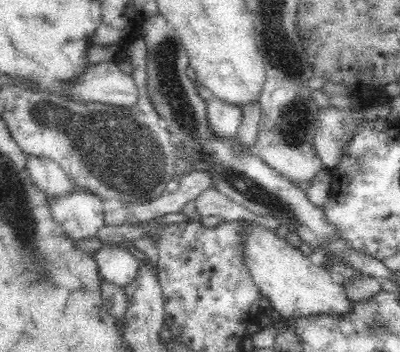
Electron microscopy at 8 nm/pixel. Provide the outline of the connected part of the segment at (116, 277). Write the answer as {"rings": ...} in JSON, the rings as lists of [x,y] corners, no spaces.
{"rings":[[[102,243],[93,253],[100,277],[117,286],[129,285],[137,275],[139,262],[129,251],[116,243]]]}

